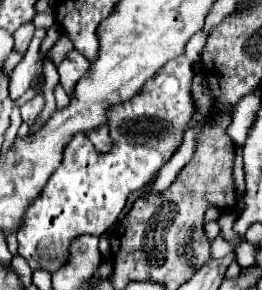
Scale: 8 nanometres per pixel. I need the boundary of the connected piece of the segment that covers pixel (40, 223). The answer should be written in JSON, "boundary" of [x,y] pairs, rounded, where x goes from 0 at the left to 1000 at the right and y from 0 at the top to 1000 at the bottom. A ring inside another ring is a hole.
{"boundary":[[[752,110],[721,152],[714,152],[714,179],[698,186],[698,200],[668,200],[653,214],[637,214],[637,228],[622,241],[607,241],[607,255],[576,276],[553,283],[546,310],[531,324],[515,324],[500,345],[424,372],[408,386],[408,431],[424,476],[431,476],[431,517],[385,531],[363,517],[363,503],[340,490],[340,476],[324,462],[286,462],[279,483],[256,497],[248,510],[248,538],[233,572],[210,586],[210,600],[187,614],[179,634],[195,634],[195,648],[179,662],[164,662],[149,676],[149,690],[111,710],[103,724],[103,752],[95,752],[95,779],[65,800],[65,828],[73,828],[73,876],[111,903],[118,931],[179,931],[179,938],[210,938],[218,924],[233,924],[240,910],[256,910],[256,883],[263,883],[263,841],[317,807],[393,807],[462,738],[485,676],[553,641],[592,593],[615,586],[615,572],[668,531],[676,497],[691,490],[698,469],[698,441],[706,428],[729,414],[744,366],[729,345],[729,276],[737,276],[737,214],[760,207],[775,172],[775,110]],[[172,814],[202,814],[202,855],[218,855],[225,890],[218,897],[172,897],[149,876],[149,841],[172,828]]]}

